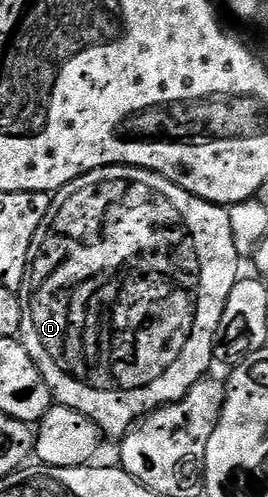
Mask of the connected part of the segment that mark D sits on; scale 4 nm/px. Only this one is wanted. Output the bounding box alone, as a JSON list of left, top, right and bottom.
[18,165,242,438]

